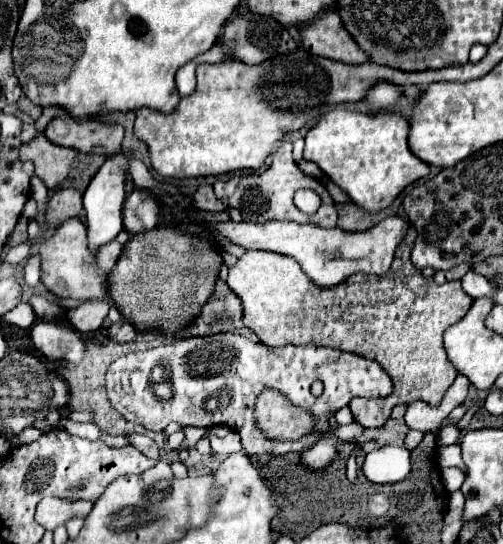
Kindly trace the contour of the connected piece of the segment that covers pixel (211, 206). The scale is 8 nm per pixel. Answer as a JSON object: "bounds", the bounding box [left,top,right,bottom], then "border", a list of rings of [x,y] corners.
{"bounds":[195,186,227,212],"border":[[[201,186],[197,192],[195,192],[195,202],[199,204],[201,210],[207,210],[207,212],[225,212],[227,206],[217,202],[217,196],[213,194],[213,186]]]}

